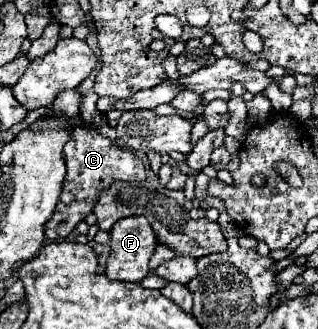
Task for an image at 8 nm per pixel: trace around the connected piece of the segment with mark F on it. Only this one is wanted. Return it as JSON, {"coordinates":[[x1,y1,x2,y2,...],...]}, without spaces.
{"coordinates":[[128,216,110,228,110,256,106,262,106,276,122,282,142,282,150,268,148,262,156,250,156,234,144,216]]}

